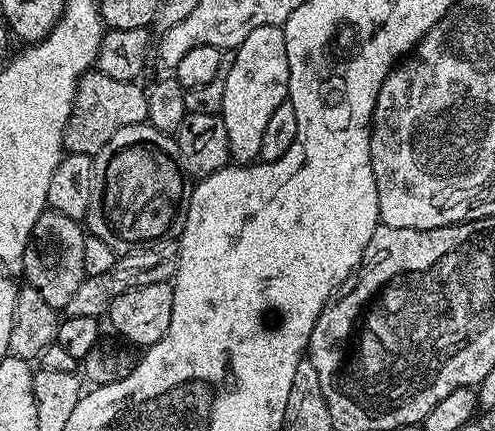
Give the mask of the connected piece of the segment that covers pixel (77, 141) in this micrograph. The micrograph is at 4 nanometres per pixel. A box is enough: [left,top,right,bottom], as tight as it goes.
[65,70,147,158]

